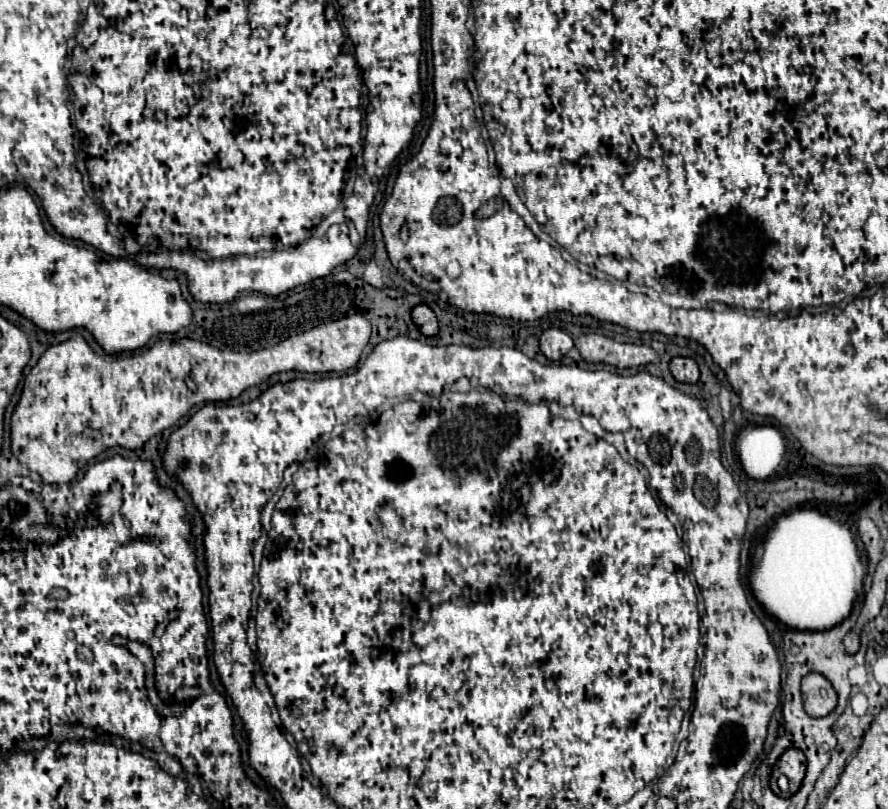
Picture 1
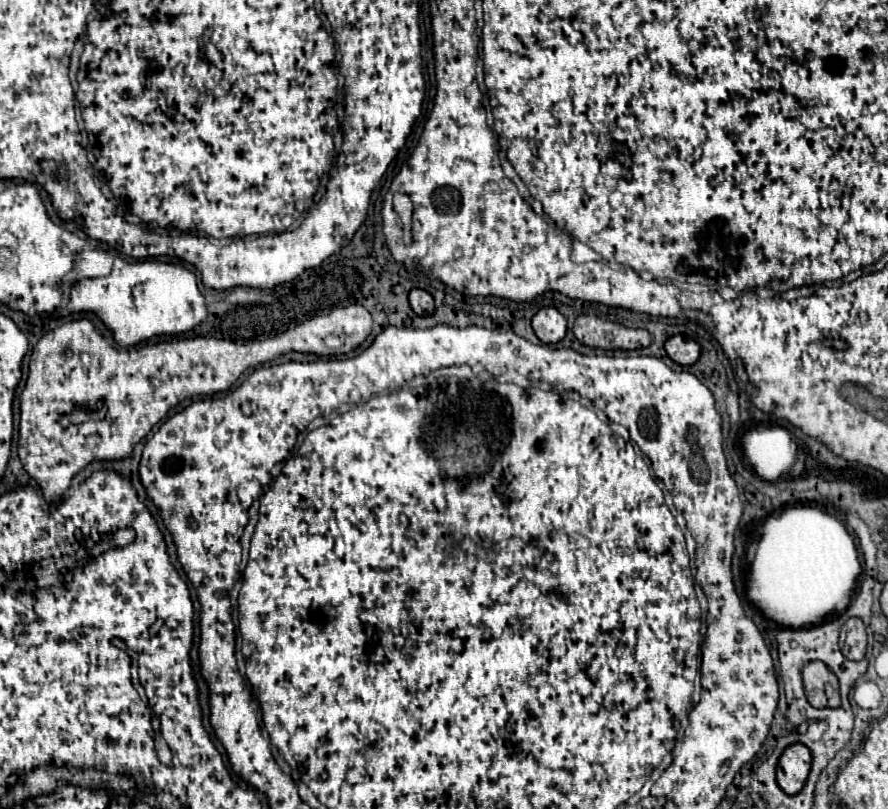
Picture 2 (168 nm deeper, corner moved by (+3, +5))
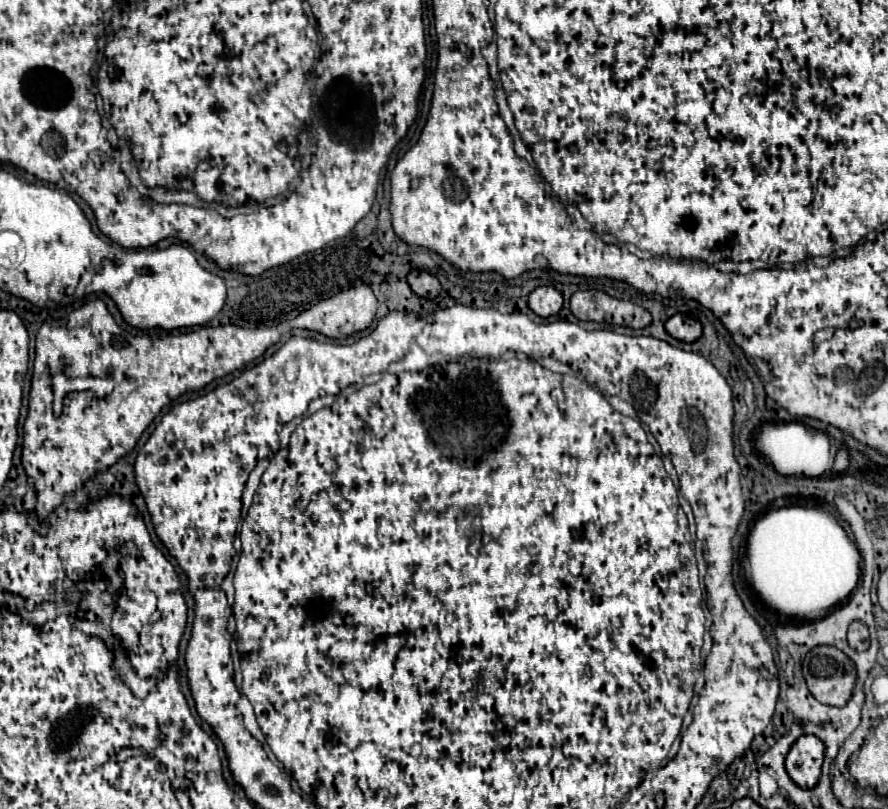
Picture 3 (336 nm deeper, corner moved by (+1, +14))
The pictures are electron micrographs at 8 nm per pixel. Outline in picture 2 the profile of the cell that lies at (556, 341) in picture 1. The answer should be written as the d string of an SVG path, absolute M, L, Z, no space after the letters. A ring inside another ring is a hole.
M545 307L533 317L533 331L541 343L559 343L567 333L567 319L557 309Z

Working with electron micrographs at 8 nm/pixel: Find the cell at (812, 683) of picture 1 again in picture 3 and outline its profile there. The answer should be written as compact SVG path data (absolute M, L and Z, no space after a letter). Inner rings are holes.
M835 646L813 648L803 660L803 676L809 692L829 706L845 706L857 682L853 660Z

